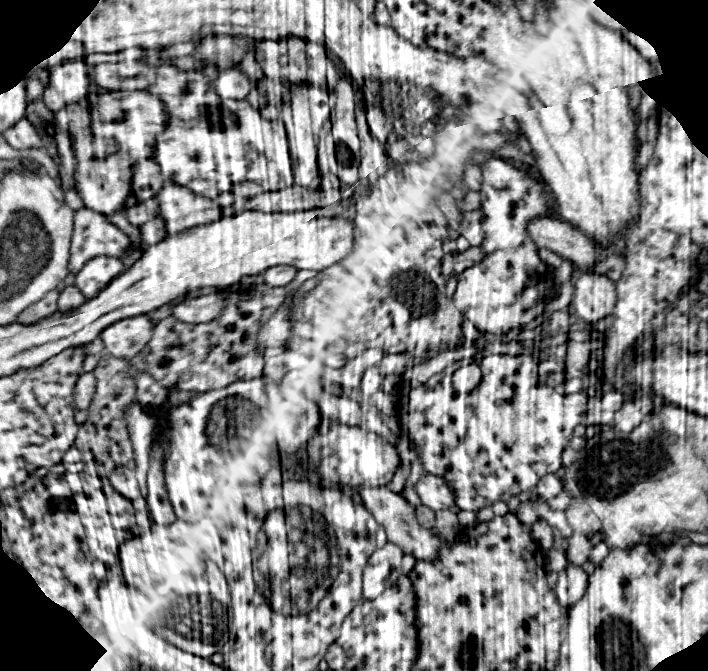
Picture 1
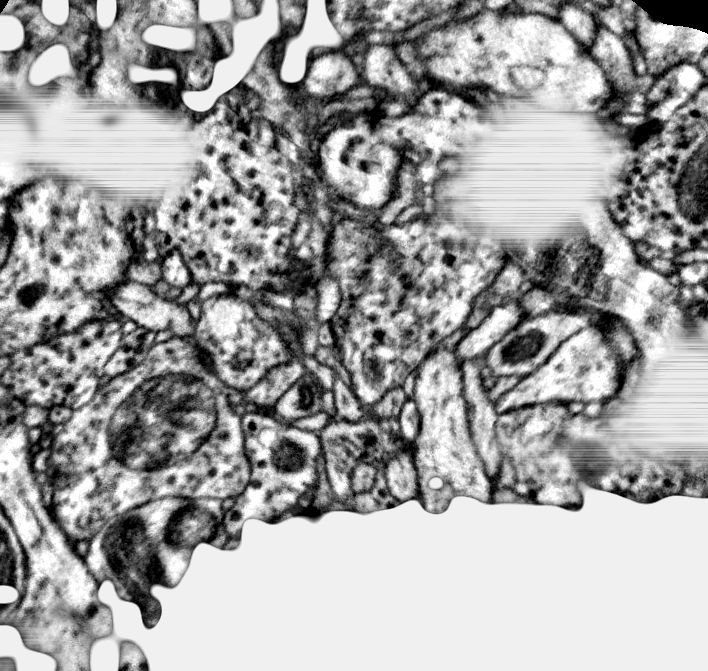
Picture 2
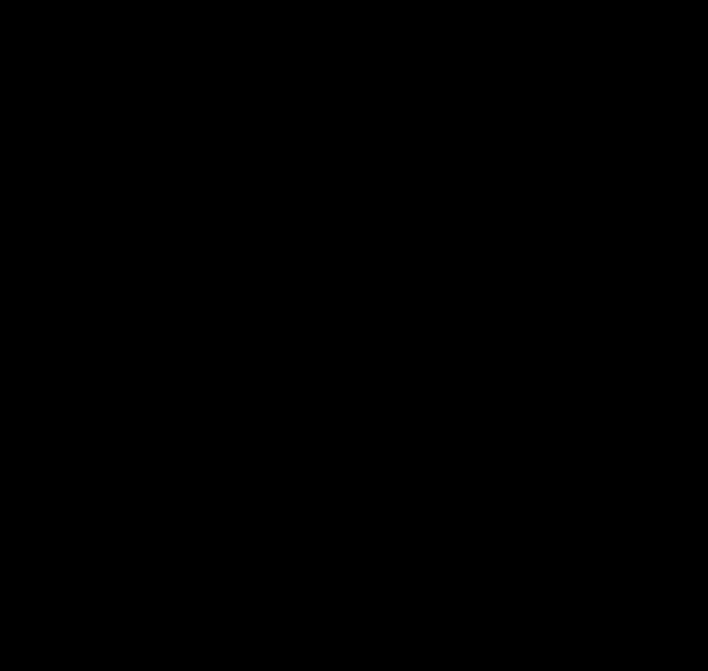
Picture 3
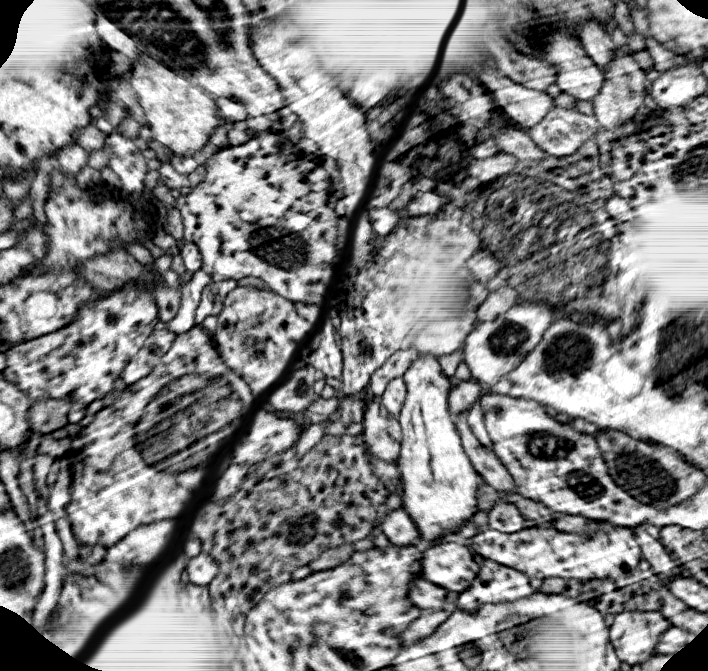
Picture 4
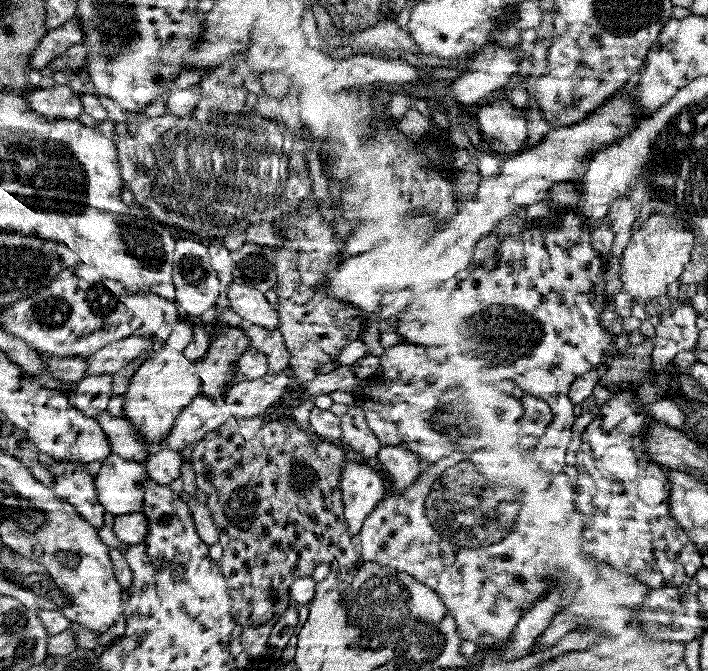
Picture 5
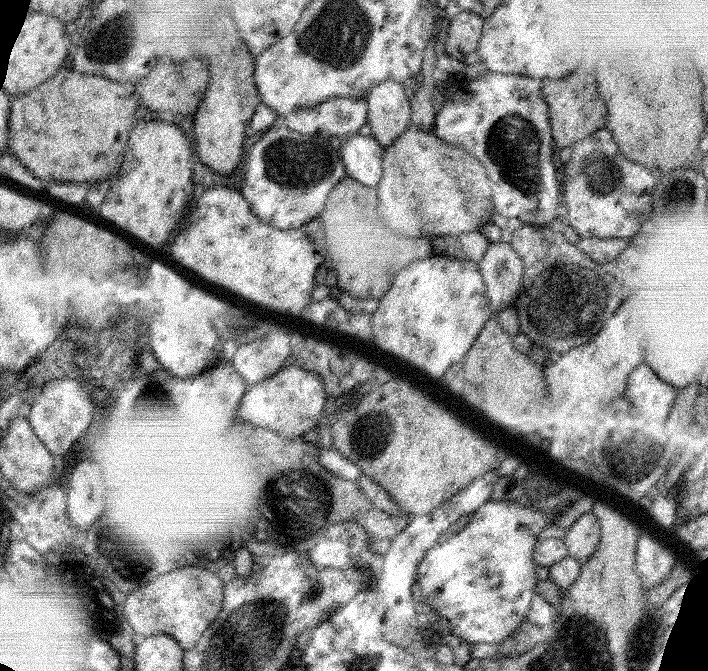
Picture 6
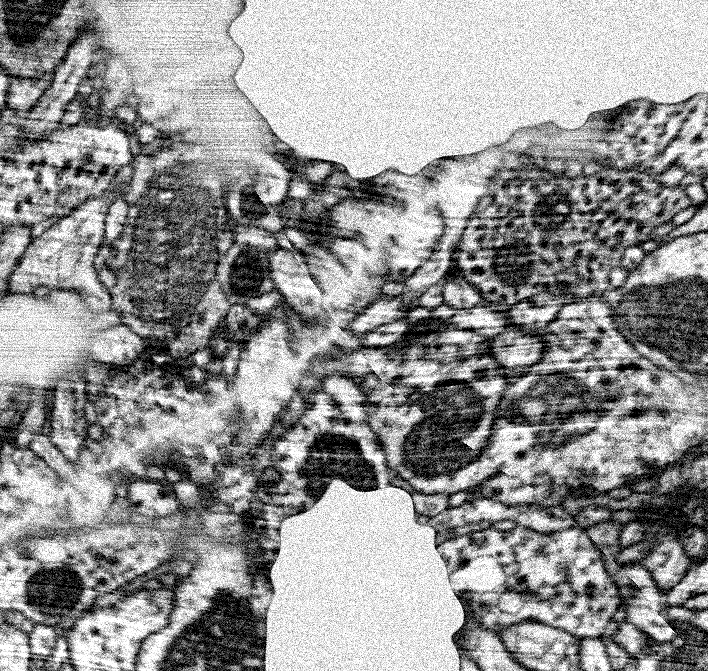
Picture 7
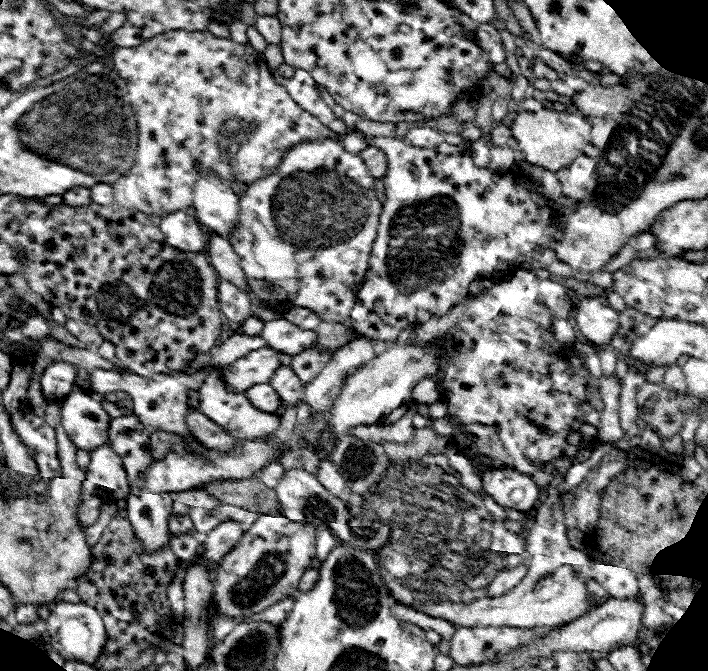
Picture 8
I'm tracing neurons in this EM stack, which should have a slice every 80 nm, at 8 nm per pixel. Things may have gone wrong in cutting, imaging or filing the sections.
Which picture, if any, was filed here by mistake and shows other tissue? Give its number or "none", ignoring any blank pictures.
6

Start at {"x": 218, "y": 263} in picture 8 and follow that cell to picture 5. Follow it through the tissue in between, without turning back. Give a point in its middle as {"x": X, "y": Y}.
{"x": 357, "y": 434}

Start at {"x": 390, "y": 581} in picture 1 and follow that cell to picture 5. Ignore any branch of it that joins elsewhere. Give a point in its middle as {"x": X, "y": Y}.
{"x": 561, "y": 490}

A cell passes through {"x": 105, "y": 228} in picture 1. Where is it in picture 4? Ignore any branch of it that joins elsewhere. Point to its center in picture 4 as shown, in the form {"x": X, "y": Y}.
{"x": 496, "y": 581}

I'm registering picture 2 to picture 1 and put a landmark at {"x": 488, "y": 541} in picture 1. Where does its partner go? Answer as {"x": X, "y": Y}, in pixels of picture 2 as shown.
{"x": 130, "y": 239}

